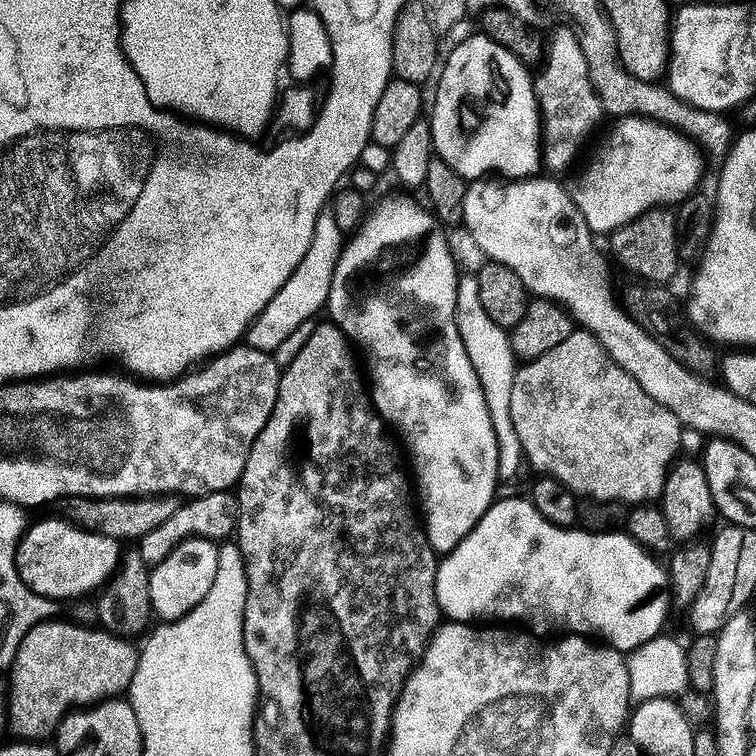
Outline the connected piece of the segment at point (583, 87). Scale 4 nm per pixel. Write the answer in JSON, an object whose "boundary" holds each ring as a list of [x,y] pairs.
{"boundary":[[[557,27],[551,33],[552,41],[548,44],[548,57],[544,60],[544,69],[535,77],[536,101],[540,104],[542,121],[542,164],[552,172],[564,172],[580,156],[580,151],[588,144],[588,139],[596,132],[596,127],[606,120],[604,104],[592,84],[592,75],[586,62],[586,54],[580,45],[579,35],[571,27]]]}

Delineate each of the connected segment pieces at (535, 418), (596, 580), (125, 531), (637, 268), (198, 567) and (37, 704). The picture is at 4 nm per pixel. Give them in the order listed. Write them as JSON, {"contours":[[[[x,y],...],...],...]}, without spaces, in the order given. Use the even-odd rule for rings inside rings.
{"contours":[[[[583,330],[573,331],[572,336],[566,338],[566,342],[562,342],[562,346],[554,346],[554,350],[550,350],[550,354],[537,360],[527,361],[517,371],[514,378],[514,394],[510,394],[510,418],[514,418],[514,430],[518,434],[523,459],[527,463],[529,460],[540,471],[541,477],[552,476],[580,498],[609,500],[615,504],[629,506],[651,504],[663,497],[664,487],[668,482],[668,473],[671,472],[672,465],[677,463],[678,457],[681,455],[681,453],[679,454],[680,443],[683,442],[684,436],[686,437],[686,429],[678,422],[678,418],[674,418],[674,414],[670,414],[670,410],[666,410],[666,406],[658,406],[658,402],[654,402],[654,398],[650,398],[650,394],[646,394],[646,390],[642,390],[642,386],[638,386],[638,382],[634,382],[634,378],[630,378],[630,374],[626,374],[626,370],[622,370],[622,366],[614,363],[597,336]]],[[[504,498],[497,499],[496,503],[493,504],[491,510],[487,512],[482,518],[482,522],[478,522],[478,526],[473,530],[472,533],[465,540],[458,545],[457,548],[449,554],[449,556],[443,557],[440,560],[440,569],[438,570],[438,582],[436,583],[436,597],[440,603],[443,615],[447,617],[449,621],[458,623],[458,624],[472,624],[473,622],[512,622],[508,620],[521,620],[524,625],[527,626],[533,633],[536,634],[548,634],[544,632],[560,632],[556,634],[579,634],[585,638],[595,638],[597,641],[603,642],[605,645],[611,646],[616,649],[617,652],[622,652],[625,654],[631,654],[639,650],[640,647],[646,646],[652,639],[661,635],[665,631],[664,628],[668,624],[668,615],[671,614],[672,608],[674,609],[674,601],[670,591],[670,572],[667,567],[664,568],[660,564],[661,561],[657,559],[653,553],[646,551],[641,544],[637,544],[636,539],[632,536],[625,534],[623,531],[618,532],[589,532],[587,530],[573,530],[571,528],[559,528],[554,526],[550,522],[546,522],[546,518],[542,518],[542,514],[538,514],[538,510],[533,506],[531,499],[524,498],[524,500],[504,500]]],[[[70,496],[66,500],[59,501],[63,519],[69,520],[76,528],[86,530],[90,534],[98,534],[102,538],[114,538],[121,542],[136,540],[142,542],[148,534],[163,526],[178,514],[182,505],[181,497],[174,496],[137,496],[127,500],[110,498],[109,500],[95,500],[94,498],[82,498]]],[[[672,210],[647,212],[642,222],[635,220],[611,233],[612,252],[616,260],[628,272],[633,272],[641,281],[652,286],[668,286],[675,278],[682,261],[682,232],[678,227],[678,216]],[[677,224],[677,228],[676,228]]],[[[190,539],[177,545],[164,562],[151,569],[152,610],[161,621],[180,620],[202,603],[218,574],[220,551],[213,541]]],[[[54,618],[36,626],[23,639],[11,666],[8,726],[17,741],[44,742],[55,737],[68,713],[123,697],[134,682],[141,649],[131,639],[62,621]]]]}

